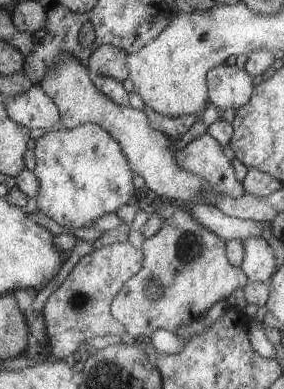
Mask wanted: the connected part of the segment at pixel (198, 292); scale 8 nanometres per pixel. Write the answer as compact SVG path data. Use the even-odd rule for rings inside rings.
M170 203L169 205L161 205L157 208L156 213L161 220L161 226L154 235L144 238L141 243L142 269L124 283L111 303L111 315L126 328L125 338L133 342L150 339L156 330L169 331L173 334L179 333L182 326L196 321L199 316L206 313L211 305L217 301L225 300L234 289L243 288L249 281L247 275L244 275L239 267L228 261L226 243L214 232L201 226L188 210ZM149 278L157 278L161 290L154 301L146 295L146 287L149 285L146 281Z

